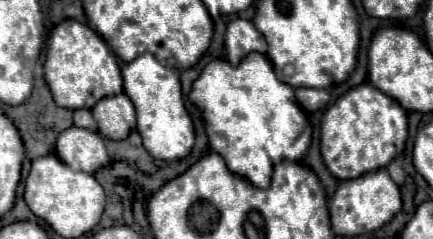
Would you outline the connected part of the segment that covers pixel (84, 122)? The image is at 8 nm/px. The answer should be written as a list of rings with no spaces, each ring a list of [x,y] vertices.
[[[79,108],[79,110],[75,110],[73,112],[73,120],[75,120],[75,126],[79,126],[79,128],[89,128],[89,130],[97,130],[97,122],[93,120],[93,116],[91,116],[91,110],[87,110],[87,108]]]

